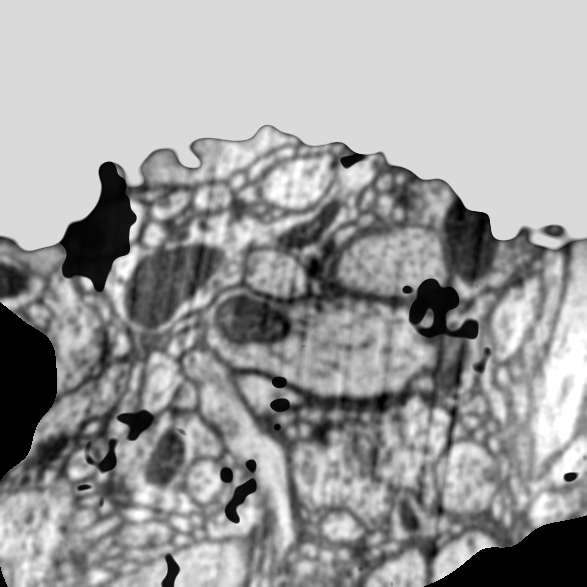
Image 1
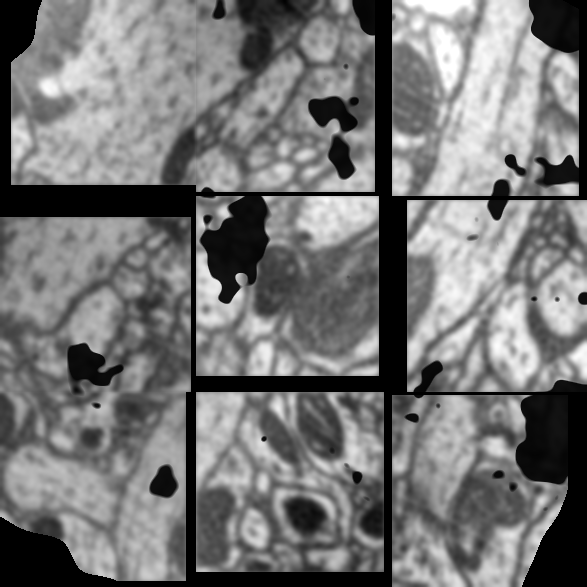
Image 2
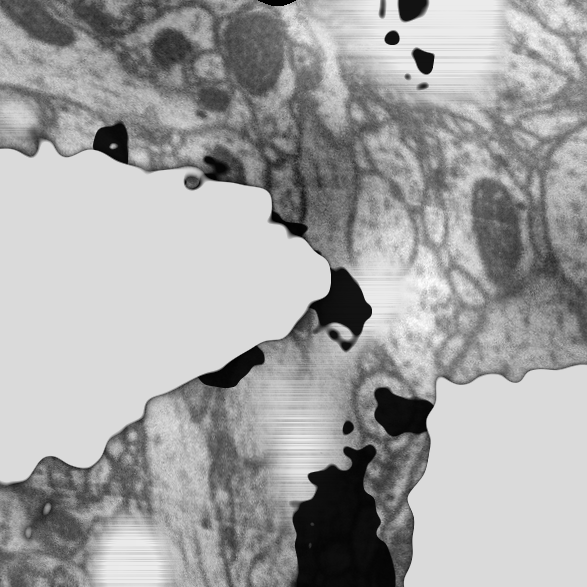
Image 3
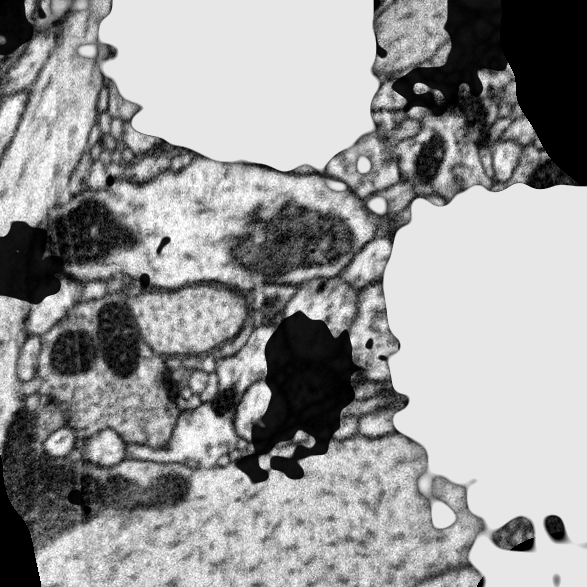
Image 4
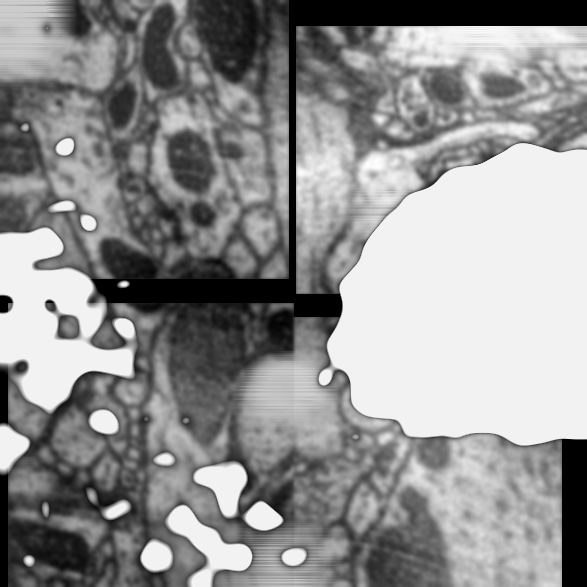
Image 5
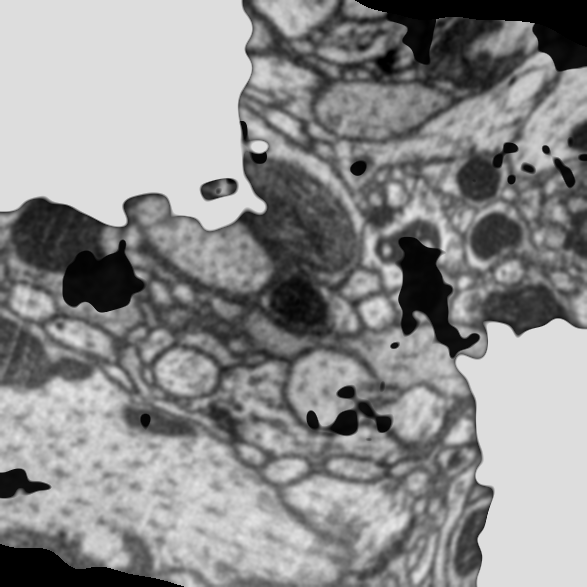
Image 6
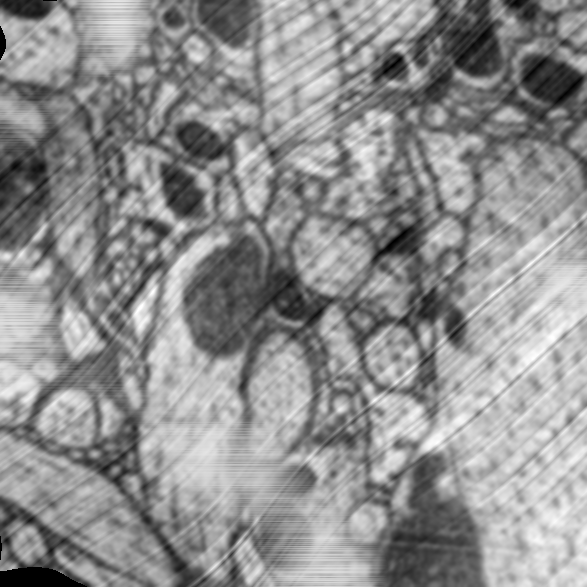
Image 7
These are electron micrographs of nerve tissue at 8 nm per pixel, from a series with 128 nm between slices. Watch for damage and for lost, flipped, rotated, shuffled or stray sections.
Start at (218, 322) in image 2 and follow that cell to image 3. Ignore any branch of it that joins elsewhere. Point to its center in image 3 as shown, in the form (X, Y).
(383, 238)

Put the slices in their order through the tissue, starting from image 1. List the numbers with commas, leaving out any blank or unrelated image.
1, 4, 7, 2, 6, 5, 3

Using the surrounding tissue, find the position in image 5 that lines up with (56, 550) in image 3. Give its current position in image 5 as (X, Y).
(48, 572)

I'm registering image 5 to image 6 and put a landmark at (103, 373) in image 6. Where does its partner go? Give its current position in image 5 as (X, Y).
(402, 467)

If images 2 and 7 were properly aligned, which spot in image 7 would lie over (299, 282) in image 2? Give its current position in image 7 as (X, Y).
(263, 301)

